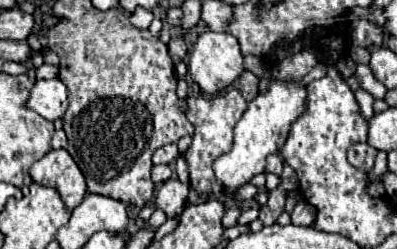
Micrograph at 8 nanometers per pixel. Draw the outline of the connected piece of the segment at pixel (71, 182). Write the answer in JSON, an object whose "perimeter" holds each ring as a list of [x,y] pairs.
{"perimeter":[[[49,150],[41,160],[31,166],[29,174],[35,182],[57,188],[67,210],[79,206],[83,194],[87,194],[85,178],[67,150]]]}

